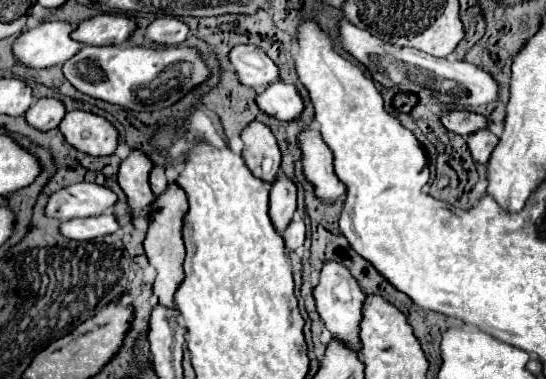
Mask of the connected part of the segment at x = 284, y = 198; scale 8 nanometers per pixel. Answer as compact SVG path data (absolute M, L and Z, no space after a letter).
M279 176L275 180L275 184L271 186L269 216L271 216L271 222L277 232L283 232L289 226L289 222L293 220L293 214L297 210L295 196L297 196L295 184L285 176Z

